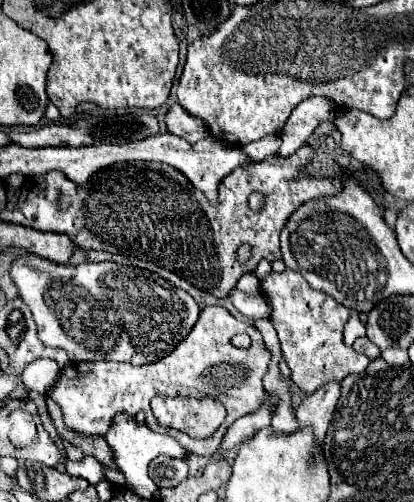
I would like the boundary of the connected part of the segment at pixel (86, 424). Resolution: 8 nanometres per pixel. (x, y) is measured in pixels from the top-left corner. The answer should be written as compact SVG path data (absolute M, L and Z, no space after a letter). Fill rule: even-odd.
M206 306L200 312L200 320L194 324L192 332L162 360L148 366L132 366L124 362L72 362L60 370L56 382L48 390L48 396L62 410L64 426L76 434L106 436L116 414L136 416L136 412L144 412L148 428L176 438L192 454L210 458L218 452L218 446L232 422L240 416L256 412L260 402L266 398L262 378L268 370L268 362L270 352L266 350L262 336L254 326L236 320L222 306ZM238 332L246 332L252 338L252 346L248 350L240 350L230 344L232 336ZM154 396L214 398L224 404L228 414L222 426L210 438L186 438L186 434L172 428L162 428L156 422L150 410L150 400Z

